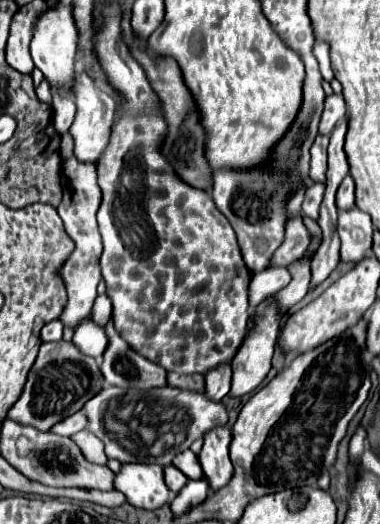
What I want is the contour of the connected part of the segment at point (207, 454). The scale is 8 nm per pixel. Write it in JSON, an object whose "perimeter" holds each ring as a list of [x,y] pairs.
{"perimeter":[[[218,427],[204,435],[204,447],[198,459],[204,471],[204,479],[208,481],[212,493],[222,489],[234,473],[228,457],[230,441],[232,441],[232,433],[228,427]]]}

